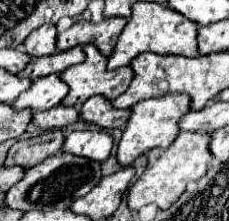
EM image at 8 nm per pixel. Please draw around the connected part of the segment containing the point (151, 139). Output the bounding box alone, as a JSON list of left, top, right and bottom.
[116,93,190,167]

